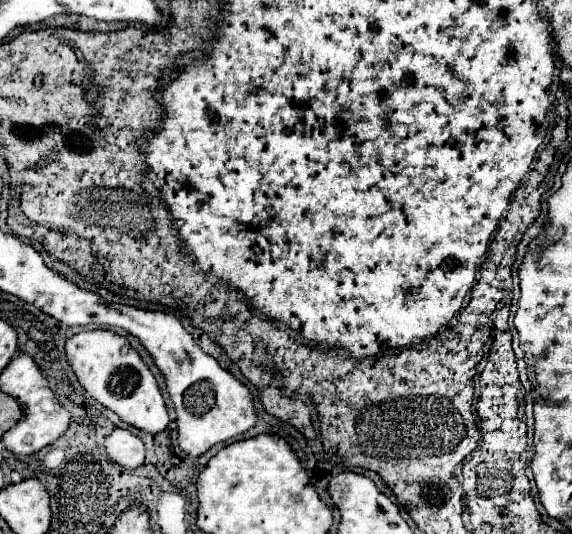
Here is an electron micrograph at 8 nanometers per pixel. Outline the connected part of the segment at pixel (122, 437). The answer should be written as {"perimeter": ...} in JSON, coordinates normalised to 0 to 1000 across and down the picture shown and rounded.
{"perimeter":[[[203,803],[182,830],[192,860],[210,867],[220,878],[238,878],[255,860],[252,826],[224,803]]]}

